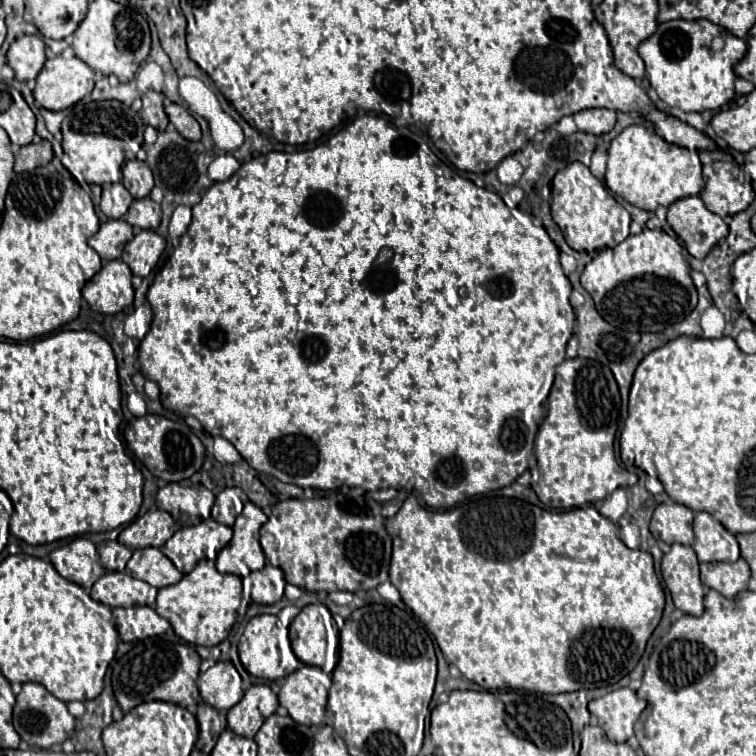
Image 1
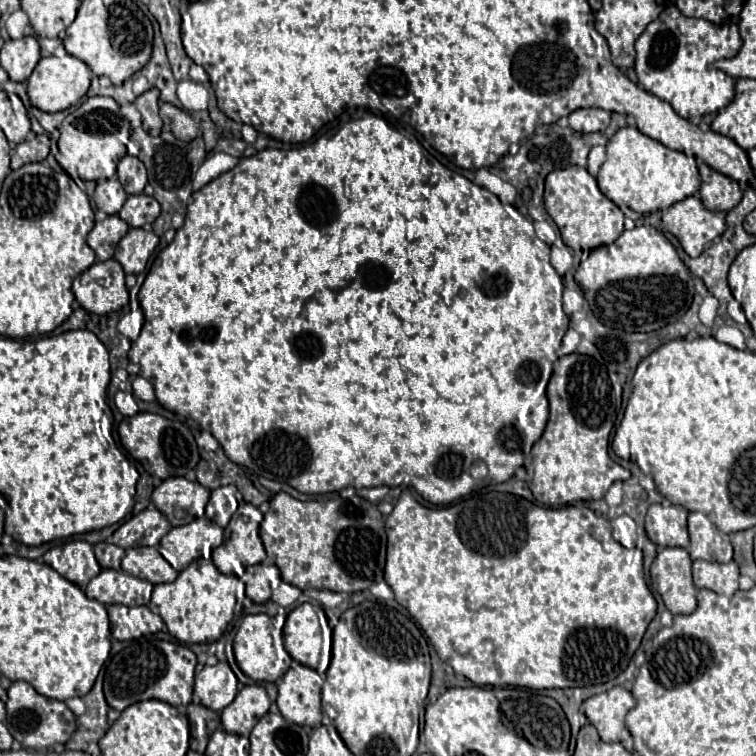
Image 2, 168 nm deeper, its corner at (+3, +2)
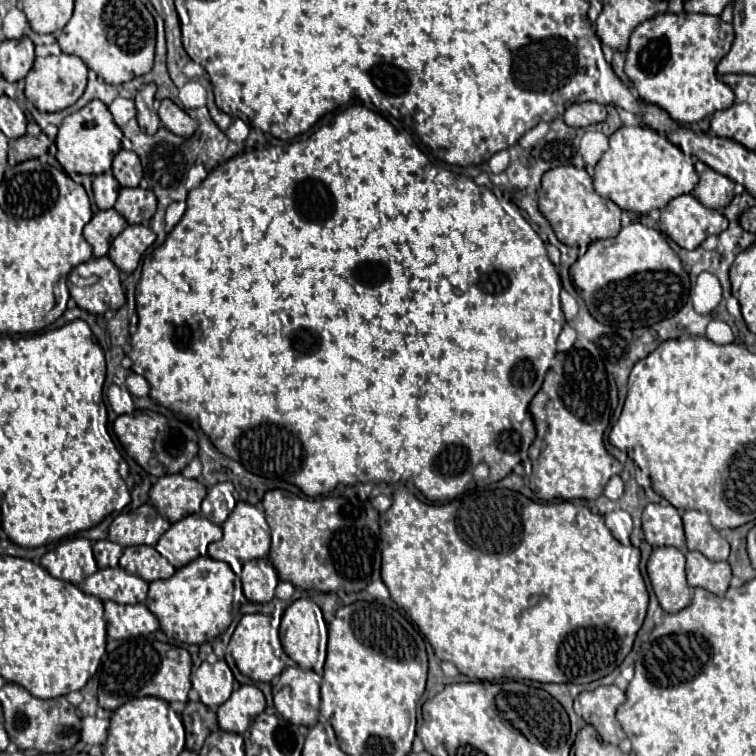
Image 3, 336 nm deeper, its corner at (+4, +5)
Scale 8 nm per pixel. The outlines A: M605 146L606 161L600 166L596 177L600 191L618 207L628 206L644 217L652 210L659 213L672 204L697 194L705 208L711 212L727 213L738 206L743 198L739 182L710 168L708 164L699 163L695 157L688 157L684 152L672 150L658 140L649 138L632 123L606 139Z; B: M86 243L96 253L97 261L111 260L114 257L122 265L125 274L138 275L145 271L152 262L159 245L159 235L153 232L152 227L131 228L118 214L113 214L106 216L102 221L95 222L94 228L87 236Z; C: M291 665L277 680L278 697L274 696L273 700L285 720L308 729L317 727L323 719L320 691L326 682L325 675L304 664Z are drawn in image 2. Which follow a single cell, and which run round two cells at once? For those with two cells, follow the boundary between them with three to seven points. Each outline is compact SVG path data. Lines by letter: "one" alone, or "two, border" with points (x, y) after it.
A: two, border (700, 163), (698, 165), (700, 178), (698, 193)
B: two, border (130, 227), (117, 242), (113, 256)
C: one

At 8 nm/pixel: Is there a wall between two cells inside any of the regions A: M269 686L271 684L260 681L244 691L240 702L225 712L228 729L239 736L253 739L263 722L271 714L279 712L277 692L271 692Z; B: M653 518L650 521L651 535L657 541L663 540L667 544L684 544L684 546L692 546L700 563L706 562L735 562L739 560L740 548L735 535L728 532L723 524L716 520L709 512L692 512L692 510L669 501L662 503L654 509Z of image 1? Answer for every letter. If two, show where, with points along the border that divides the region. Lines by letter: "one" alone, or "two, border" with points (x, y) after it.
A: one
B: two, border (694, 513), (691, 525), (693, 533), (692, 545)

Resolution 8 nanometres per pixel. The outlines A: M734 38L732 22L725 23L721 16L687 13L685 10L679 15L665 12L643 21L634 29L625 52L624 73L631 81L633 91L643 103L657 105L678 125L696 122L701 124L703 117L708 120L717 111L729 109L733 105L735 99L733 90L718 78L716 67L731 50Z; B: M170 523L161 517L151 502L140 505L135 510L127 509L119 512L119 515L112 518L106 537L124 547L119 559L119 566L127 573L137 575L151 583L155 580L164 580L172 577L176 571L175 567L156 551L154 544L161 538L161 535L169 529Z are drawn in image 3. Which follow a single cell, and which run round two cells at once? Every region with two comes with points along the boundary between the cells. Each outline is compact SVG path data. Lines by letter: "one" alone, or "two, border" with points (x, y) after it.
A: one
B: two, border (153, 546), (138, 544), (124, 548)

